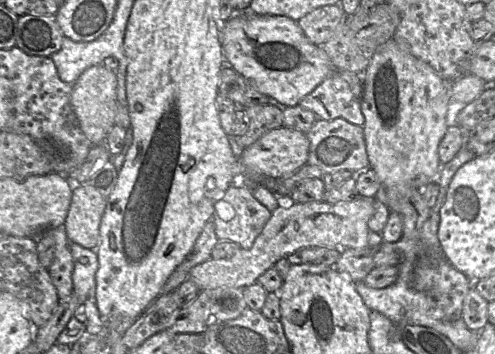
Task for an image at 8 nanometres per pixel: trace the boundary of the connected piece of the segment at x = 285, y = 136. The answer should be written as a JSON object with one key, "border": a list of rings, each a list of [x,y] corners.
{"border":[[[282,126],[265,133],[255,143],[243,149],[239,158],[252,173],[262,174],[266,179],[281,179],[294,174],[307,164],[309,145],[305,133]]]}

